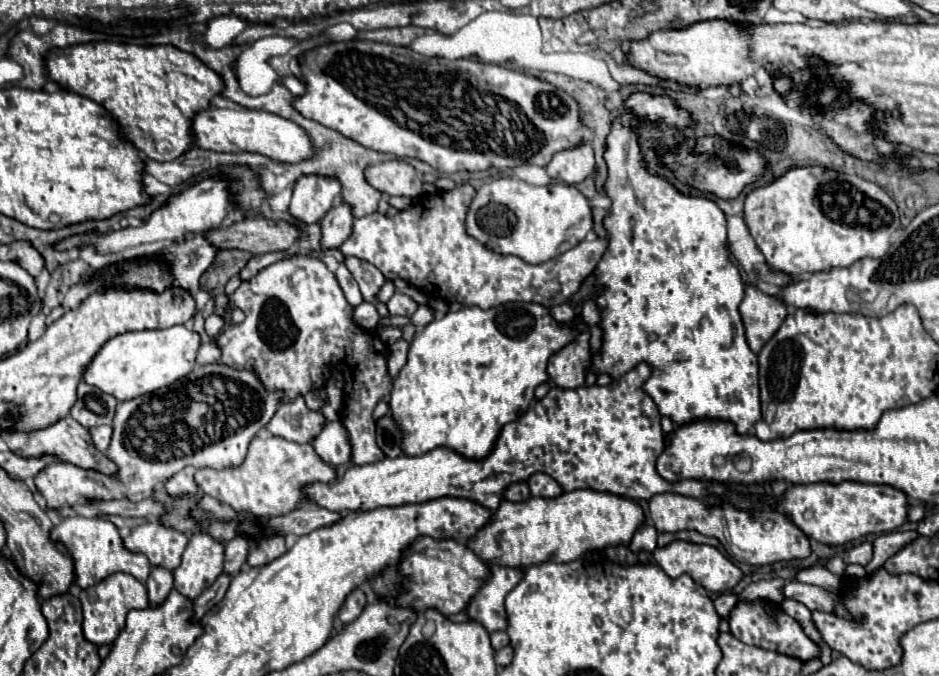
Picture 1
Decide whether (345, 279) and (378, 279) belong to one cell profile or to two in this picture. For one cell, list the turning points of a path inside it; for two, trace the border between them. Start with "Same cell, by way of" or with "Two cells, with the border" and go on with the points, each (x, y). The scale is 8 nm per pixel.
Two cells, with the border (344, 263), (344, 266), (346, 266), (346, 268), (350, 270), (352, 276), (354, 276), (356, 282), (359, 284), (360, 292), (364, 297), (364, 301)

